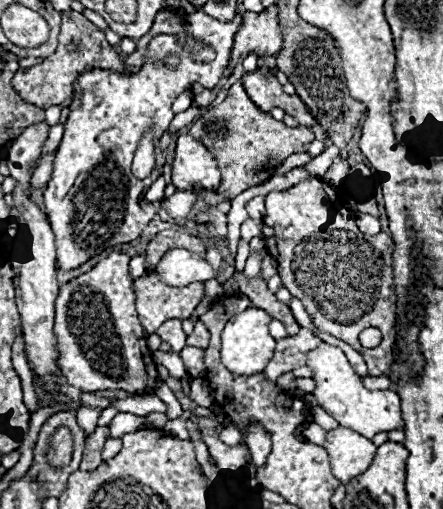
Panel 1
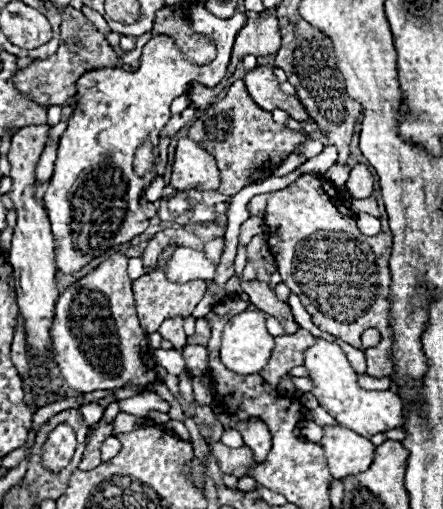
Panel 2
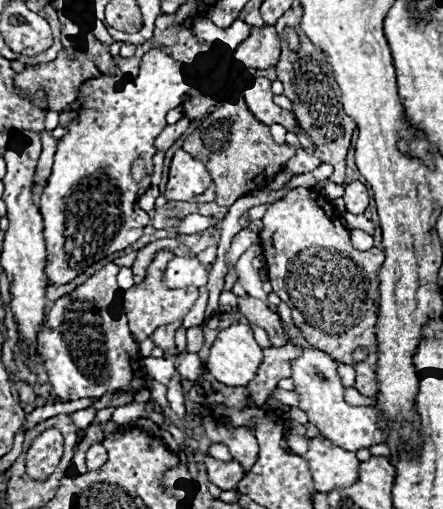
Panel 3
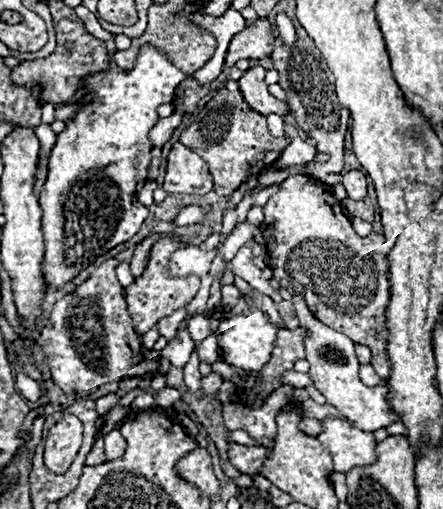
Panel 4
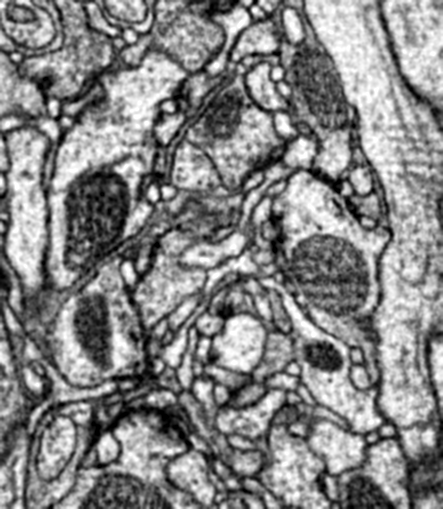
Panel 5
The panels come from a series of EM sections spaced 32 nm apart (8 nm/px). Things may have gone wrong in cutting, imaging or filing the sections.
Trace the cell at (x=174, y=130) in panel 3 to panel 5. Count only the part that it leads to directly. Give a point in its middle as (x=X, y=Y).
(x=167, y=130)

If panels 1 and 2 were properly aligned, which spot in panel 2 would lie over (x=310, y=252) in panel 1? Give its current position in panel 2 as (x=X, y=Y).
(x=310, y=252)

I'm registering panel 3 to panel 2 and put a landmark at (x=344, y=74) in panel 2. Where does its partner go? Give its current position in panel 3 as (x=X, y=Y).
(x=342, y=90)

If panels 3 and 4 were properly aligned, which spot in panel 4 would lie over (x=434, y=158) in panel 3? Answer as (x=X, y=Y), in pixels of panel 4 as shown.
(x=431, y=143)

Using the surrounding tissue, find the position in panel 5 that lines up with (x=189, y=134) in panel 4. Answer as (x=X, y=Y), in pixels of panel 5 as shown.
(x=196, y=131)

